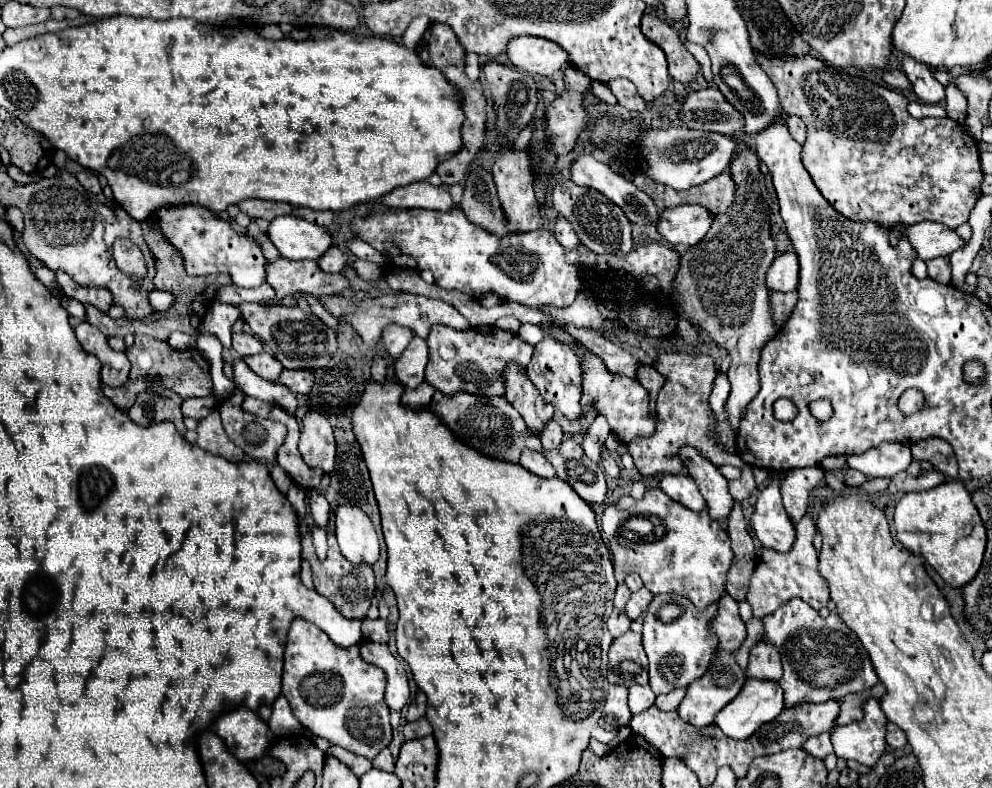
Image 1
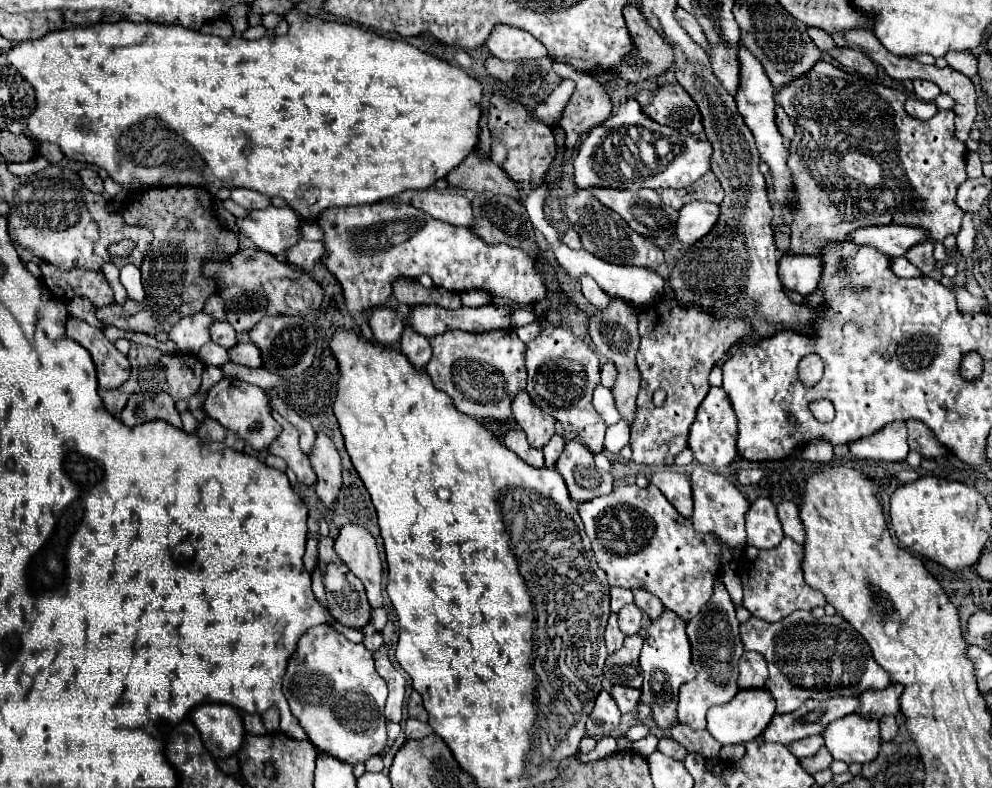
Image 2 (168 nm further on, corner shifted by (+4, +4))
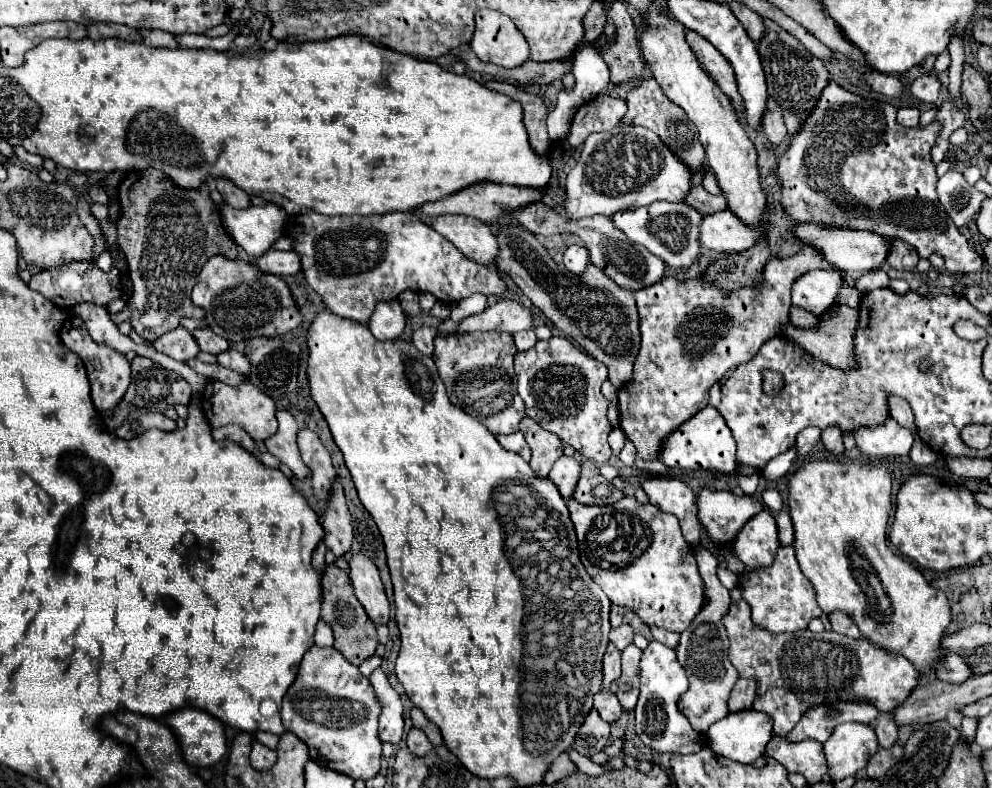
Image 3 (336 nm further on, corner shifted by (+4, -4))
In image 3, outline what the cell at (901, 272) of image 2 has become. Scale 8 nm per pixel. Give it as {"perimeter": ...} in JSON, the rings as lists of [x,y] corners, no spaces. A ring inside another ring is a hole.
{"perimeter":[[[879,268],[879,270],[871,270],[871,272],[865,272],[863,276],[859,276],[855,282],[855,288],[861,294],[865,294],[873,288],[885,288],[885,286],[889,286],[889,282],[891,282],[891,276]]]}

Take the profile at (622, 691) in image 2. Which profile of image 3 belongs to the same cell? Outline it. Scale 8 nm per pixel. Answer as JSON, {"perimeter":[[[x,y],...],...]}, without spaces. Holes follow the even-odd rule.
{"perimeter":[[[601,690],[601,692],[597,692],[595,694],[595,704],[593,704],[597,710],[599,710],[599,714],[601,714],[601,718],[605,720],[605,722],[615,722],[615,720],[619,720],[619,716],[623,714],[623,708],[621,708],[621,704],[617,702],[617,696],[613,696],[611,692],[607,692],[607,690]]]}

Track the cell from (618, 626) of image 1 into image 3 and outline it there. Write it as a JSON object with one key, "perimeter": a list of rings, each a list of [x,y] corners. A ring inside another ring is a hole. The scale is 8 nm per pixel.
{"perimeter":[[[609,642],[605,658],[603,658],[603,688],[609,690],[609,684],[619,674],[621,674],[621,652],[615,646],[611,646],[611,642]]]}

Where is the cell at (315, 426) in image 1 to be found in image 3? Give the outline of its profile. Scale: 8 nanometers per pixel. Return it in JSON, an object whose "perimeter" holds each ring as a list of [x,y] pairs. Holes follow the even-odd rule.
{"perimeter":[[[339,480],[333,482],[333,494],[329,494],[329,502],[325,502],[321,526],[325,532],[323,542],[335,556],[343,556],[345,552],[349,552],[353,528],[351,528],[351,514],[343,496],[343,486]]]}

